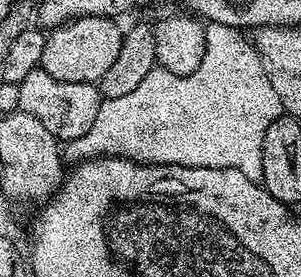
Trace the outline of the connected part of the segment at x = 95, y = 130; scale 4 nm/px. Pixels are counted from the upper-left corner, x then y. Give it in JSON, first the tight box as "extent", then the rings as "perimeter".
{"extent":[63,23,282,183],"perimeter":[[[205,23],[205,52],[199,69],[186,75],[176,75],[155,69],[143,77],[143,82],[132,93],[114,99],[102,99],[95,122],[83,137],[64,144],[63,155],[70,164],[86,159],[112,157],[130,159],[133,163],[163,163],[166,167],[206,167],[207,169],[235,169],[252,183],[263,177],[263,133],[271,121],[282,115],[279,93],[271,89],[269,75],[261,60],[261,52],[244,39],[235,27]]]}

